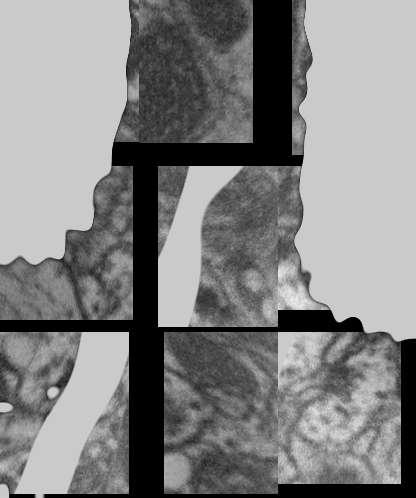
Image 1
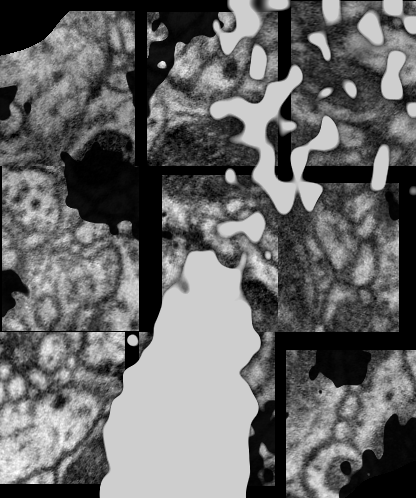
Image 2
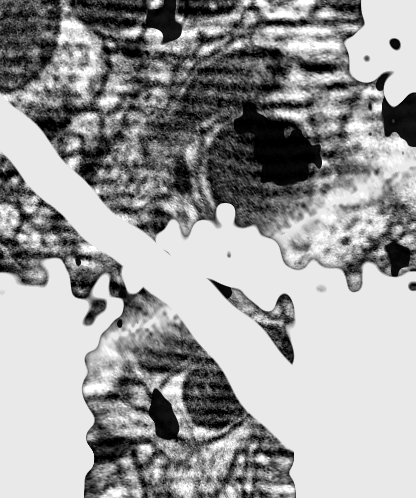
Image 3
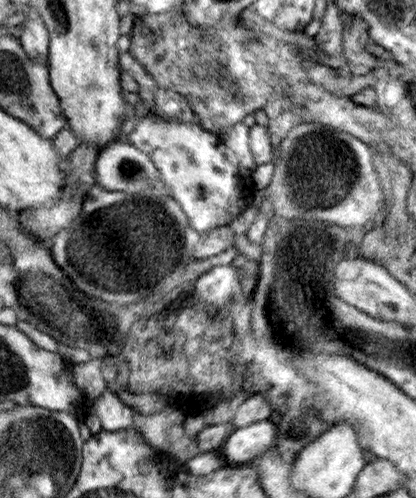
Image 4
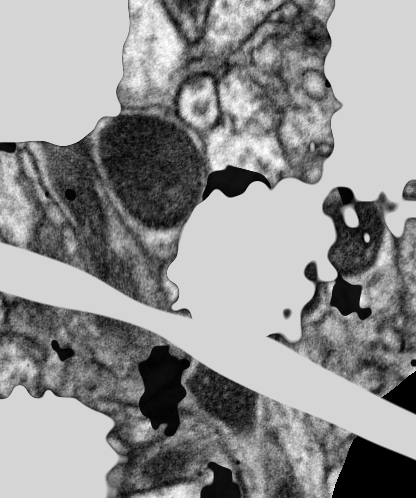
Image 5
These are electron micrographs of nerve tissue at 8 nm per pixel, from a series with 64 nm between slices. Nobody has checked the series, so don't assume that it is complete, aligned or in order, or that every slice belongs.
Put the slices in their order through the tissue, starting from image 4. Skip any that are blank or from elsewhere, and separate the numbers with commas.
4, 3, 5, 2, 1

